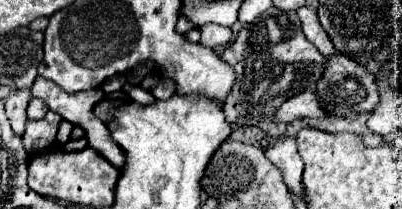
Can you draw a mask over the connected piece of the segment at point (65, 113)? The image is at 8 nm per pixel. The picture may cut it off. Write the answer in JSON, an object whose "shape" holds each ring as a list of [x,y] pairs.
{"shape":[[[37,76],[37,80],[35,80],[31,92],[33,92],[33,96],[41,98],[41,100],[49,106],[49,110],[57,112],[63,120],[69,120],[71,124],[81,126],[81,128],[85,130],[85,134],[87,134],[89,144],[97,144],[97,152],[101,152],[109,162],[113,162],[113,166],[117,166],[117,168],[123,166],[123,154],[121,154],[121,150],[109,140],[109,132],[105,130],[105,124],[93,114],[93,104],[103,100],[104,92],[101,92],[101,90],[89,90],[89,92],[75,92],[75,94],[69,94],[69,92],[63,92],[57,84],[53,84],[53,82],[49,82],[49,80],[41,78],[41,76]]]}

